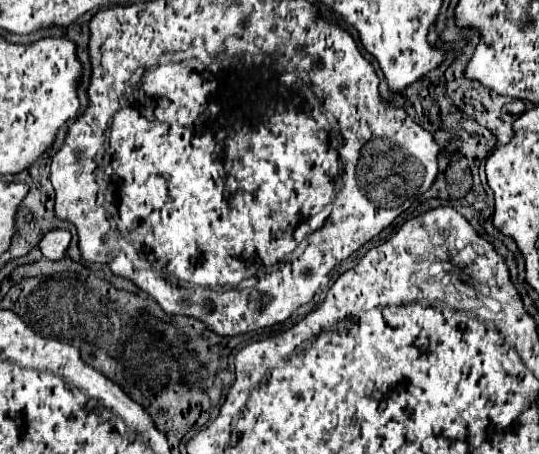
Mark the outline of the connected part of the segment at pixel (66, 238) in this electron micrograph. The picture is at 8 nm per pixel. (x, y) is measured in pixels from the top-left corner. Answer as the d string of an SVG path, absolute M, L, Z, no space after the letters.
M50 230L42 242L40 242L40 250L44 254L44 258L48 260L62 260L66 254L66 248L70 244L70 232L68 230Z

